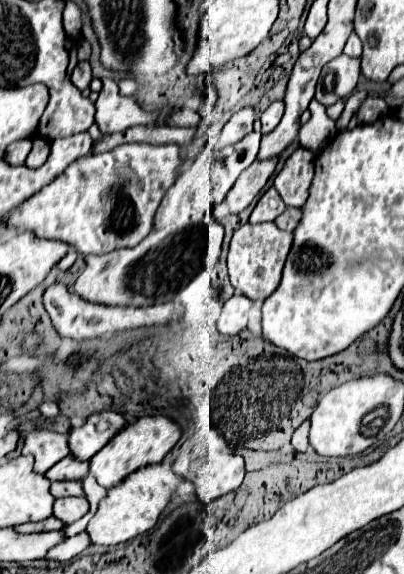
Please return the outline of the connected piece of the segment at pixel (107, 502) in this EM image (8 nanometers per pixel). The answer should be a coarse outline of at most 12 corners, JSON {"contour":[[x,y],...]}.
{"contour":[[165,464],[109,488],[87,524],[91,544],[151,530],[181,478]]}

